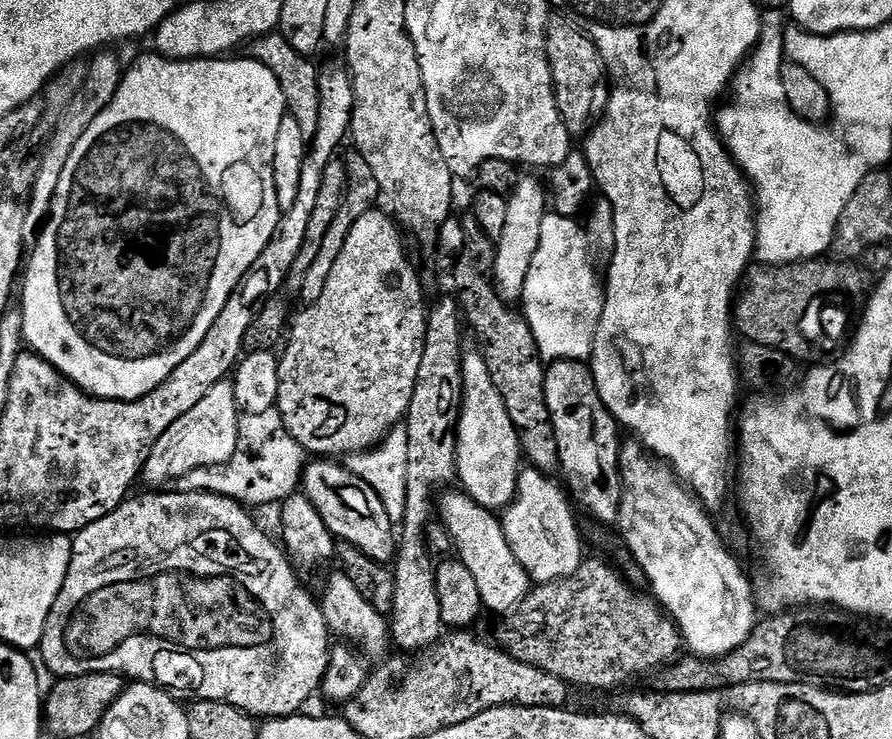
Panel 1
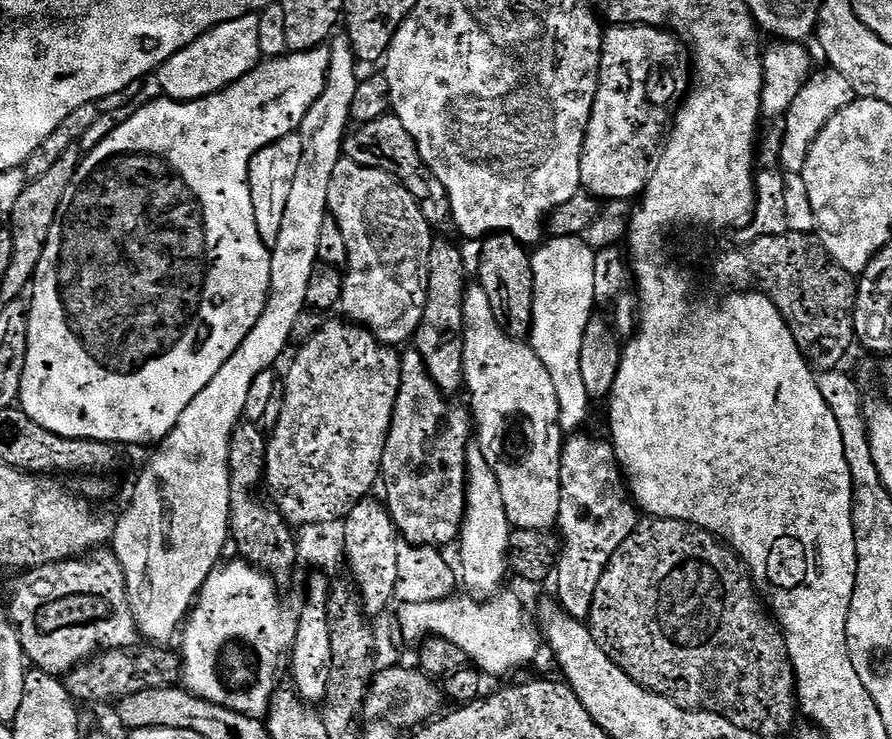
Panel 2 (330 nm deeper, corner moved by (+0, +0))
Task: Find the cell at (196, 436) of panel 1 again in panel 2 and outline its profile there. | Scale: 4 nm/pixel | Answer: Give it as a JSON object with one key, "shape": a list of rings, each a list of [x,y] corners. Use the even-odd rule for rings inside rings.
{"shape":[[[336,38],[330,44],[332,50],[332,61],[330,62],[330,70],[328,71],[328,81],[322,90],[322,94],[314,102],[314,106],[310,106],[310,110],[306,114],[306,118],[300,123],[298,135],[302,138],[302,162],[298,162],[298,170],[294,173],[294,187],[290,190],[290,195],[286,202],[286,215],[282,217],[282,234],[278,234],[278,242],[270,249],[272,261],[270,262],[270,290],[268,291],[268,301],[266,302],[266,310],[262,314],[262,318],[258,318],[258,322],[254,326],[254,330],[250,330],[250,334],[246,334],[246,338],[242,342],[242,346],[238,346],[238,350],[234,350],[234,354],[230,354],[230,358],[226,362],[226,366],[222,366],[222,370],[218,370],[218,374],[214,374],[214,378],[210,378],[209,384],[206,385],[206,390],[202,390],[202,394],[198,394],[198,398],[194,398],[194,402],[190,402],[190,406],[186,406],[186,410],[182,410],[182,418],[178,418],[178,422],[174,426],[174,430],[170,430],[170,434],[166,439],[160,441],[156,452],[148,460],[148,465],[140,472],[140,477],[136,480],[136,485],[132,488],[132,497],[128,500],[128,509],[124,513],[119,513],[116,522],[116,532],[112,535],[110,541],[111,551],[115,552],[120,569],[124,572],[124,585],[128,587],[128,601],[130,608],[134,614],[134,622],[136,623],[137,633],[141,637],[144,636],[145,641],[155,642],[157,645],[167,645],[167,640],[172,635],[177,635],[178,629],[185,623],[186,617],[194,607],[194,601],[199,596],[202,586],[206,582],[206,578],[211,572],[216,571],[221,563],[220,555],[224,552],[224,547],[229,547],[230,544],[230,525],[232,522],[232,511],[230,510],[230,438],[234,434],[237,424],[244,420],[244,411],[246,410],[246,397],[250,394],[250,386],[254,386],[254,378],[258,378],[258,374],[269,371],[273,367],[272,363],[279,358],[284,352],[284,347],[289,347],[292,339],[292,331],[294,330],[294,321],[298,319],[298,314],[302,314],[306,310],[306,290],[310,286],[310,274],[314,274],[318,263],[318,233],[322,230],[322,222],[324,217],[329,215],[328,199],[330,198],[330,177],[334,174],[334,166],[338,166],[338,162],[344,156],[344,141],[349,135],[350,121],[352,120],[352,107],[354,106],[354,90],[358,83],[358,75],[356,76],[356,68],[358,69],[358,61],[356,55],[352,53],[352,44],[347,38]]]}

